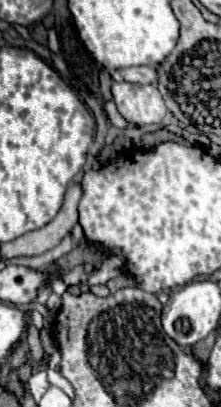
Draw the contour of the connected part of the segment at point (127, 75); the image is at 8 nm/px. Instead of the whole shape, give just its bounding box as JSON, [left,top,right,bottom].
[114,67,158,83]

